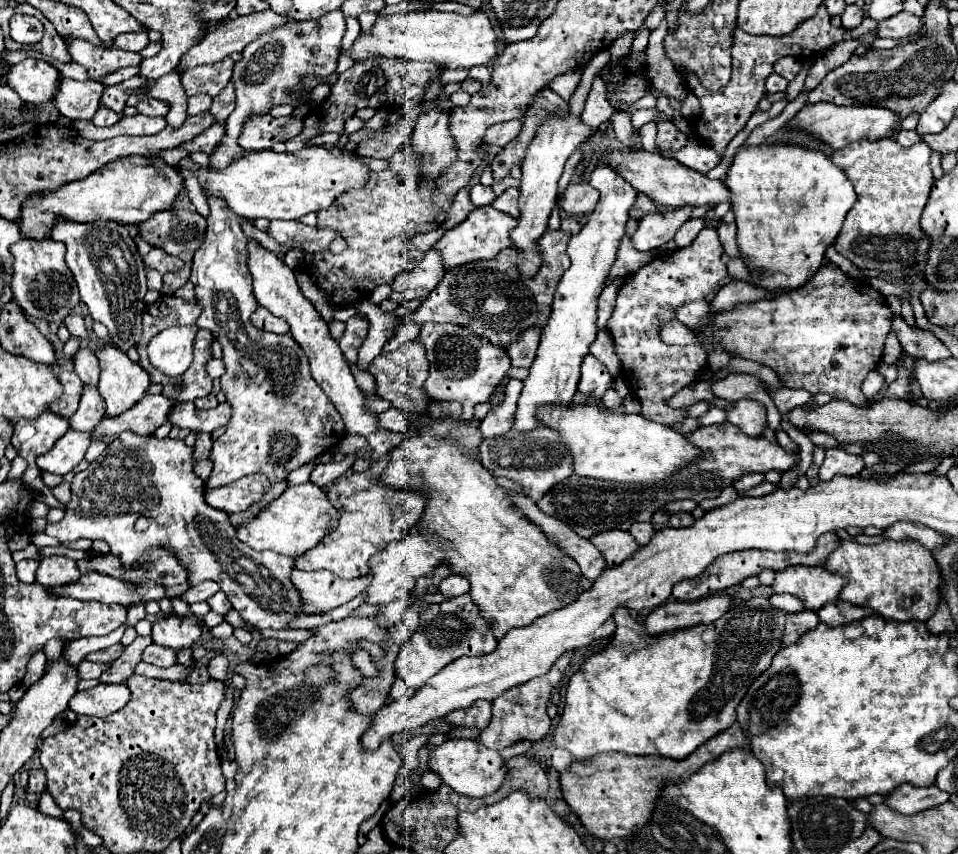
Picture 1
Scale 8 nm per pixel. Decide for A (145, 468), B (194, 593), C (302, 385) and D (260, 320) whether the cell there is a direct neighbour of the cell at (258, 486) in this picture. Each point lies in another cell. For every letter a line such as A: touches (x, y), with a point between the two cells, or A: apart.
A: touches (211, 505)
B: apart
C: touches (239, 478)
D: apart

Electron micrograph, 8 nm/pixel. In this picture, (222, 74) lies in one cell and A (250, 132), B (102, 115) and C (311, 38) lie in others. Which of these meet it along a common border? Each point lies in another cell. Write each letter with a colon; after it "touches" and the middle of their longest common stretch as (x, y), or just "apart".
A: apart
B: apart
C: touches (232, 71)

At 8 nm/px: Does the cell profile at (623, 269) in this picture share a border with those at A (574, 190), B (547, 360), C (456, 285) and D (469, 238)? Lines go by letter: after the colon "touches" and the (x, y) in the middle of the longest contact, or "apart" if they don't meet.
A: apart
B: touches (615, 259)
C: apart
D: apart

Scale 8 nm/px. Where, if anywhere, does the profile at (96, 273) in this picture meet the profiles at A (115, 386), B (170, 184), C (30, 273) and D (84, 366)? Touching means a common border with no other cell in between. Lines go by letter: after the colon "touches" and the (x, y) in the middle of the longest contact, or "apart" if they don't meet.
A: touches (116, 347)
B: touches (84, 222)
C: touches (68, 267)
D: apart

